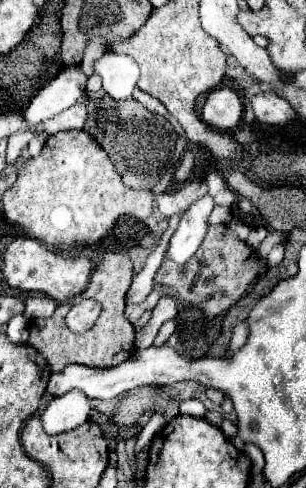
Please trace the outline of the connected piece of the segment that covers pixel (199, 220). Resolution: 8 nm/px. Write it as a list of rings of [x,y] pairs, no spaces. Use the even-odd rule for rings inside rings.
[[[210,195],[200,197],[198,201],[194,201],[188,211],[182,215],[178,229],[174,231],[174,235],[170,237],[170,249],[168,249],[168,257],[178,263],[184,265],[200,247],[200,243],[206,237],[208,231],[208,217],[214,209],[214,201]]]

